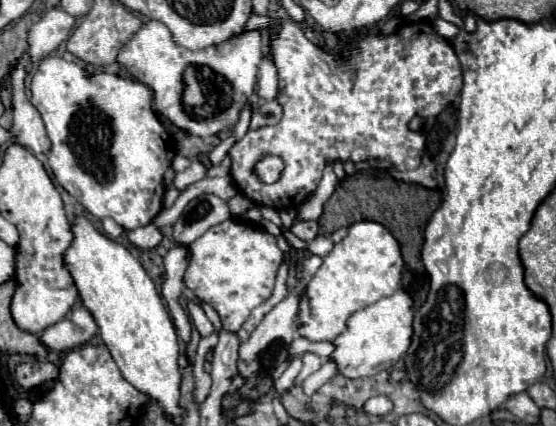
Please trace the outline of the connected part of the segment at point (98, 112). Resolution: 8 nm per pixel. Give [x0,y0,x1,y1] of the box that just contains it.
[30,56,174,230]

